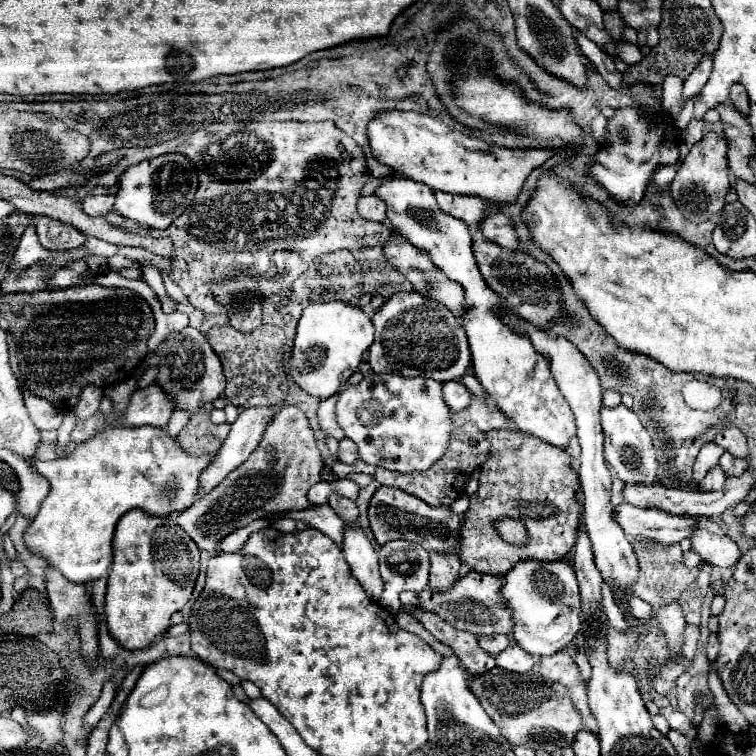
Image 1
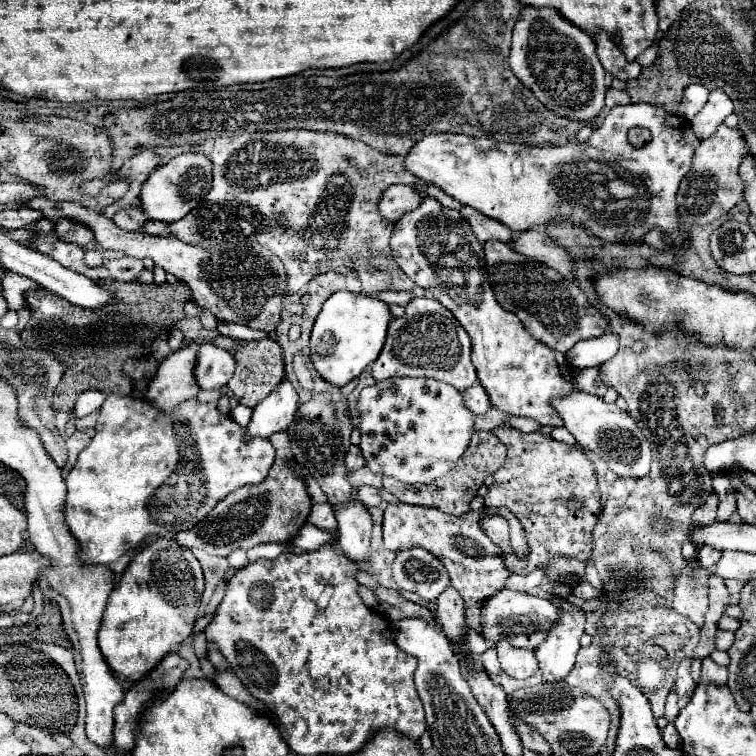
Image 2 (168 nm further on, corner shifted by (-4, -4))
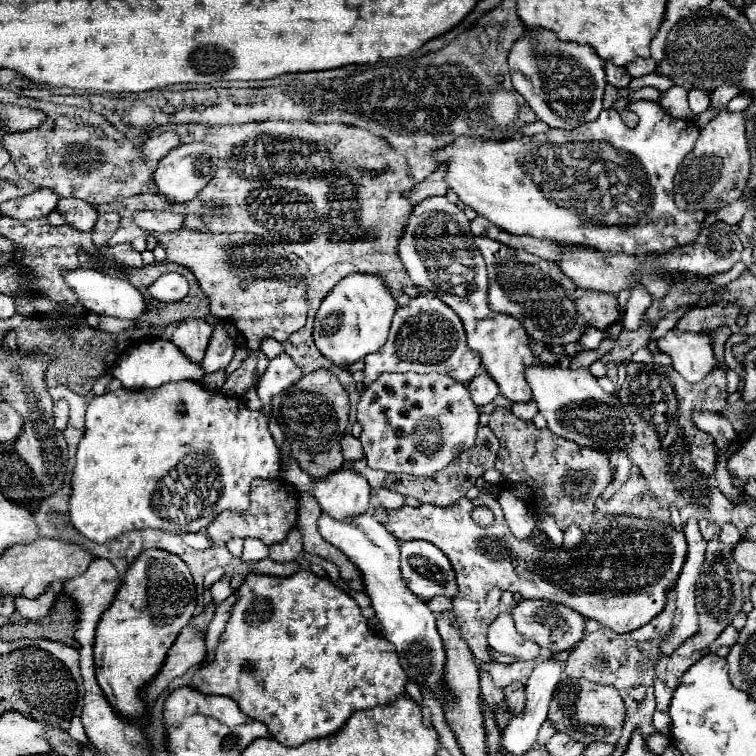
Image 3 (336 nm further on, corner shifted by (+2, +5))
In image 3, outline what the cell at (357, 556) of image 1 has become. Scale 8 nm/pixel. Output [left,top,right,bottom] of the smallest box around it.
[281,444,371,520]

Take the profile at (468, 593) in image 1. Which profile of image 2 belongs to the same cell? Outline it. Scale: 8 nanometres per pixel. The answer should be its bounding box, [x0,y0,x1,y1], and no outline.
[483,589,559,649]

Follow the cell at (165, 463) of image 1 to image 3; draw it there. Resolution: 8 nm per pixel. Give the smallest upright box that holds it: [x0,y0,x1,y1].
[69,380,279,544]

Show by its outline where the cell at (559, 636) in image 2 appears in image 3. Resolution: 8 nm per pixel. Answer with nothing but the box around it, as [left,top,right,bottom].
[503,652,567,754]

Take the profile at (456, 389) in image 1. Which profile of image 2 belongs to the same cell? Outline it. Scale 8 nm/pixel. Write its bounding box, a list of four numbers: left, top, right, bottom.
[463,383,491,415]

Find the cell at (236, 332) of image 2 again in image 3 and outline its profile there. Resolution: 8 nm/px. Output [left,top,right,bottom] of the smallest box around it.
[257,352,301,418]

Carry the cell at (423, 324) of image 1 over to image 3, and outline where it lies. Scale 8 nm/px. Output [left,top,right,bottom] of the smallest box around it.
[363,292,481,386]

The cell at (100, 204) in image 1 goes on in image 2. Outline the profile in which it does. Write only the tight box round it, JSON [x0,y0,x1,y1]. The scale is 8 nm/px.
[113,207,149,231]

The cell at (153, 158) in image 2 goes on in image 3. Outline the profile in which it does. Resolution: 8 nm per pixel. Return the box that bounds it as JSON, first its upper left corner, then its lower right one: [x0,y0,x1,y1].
[141,132,179,162]

